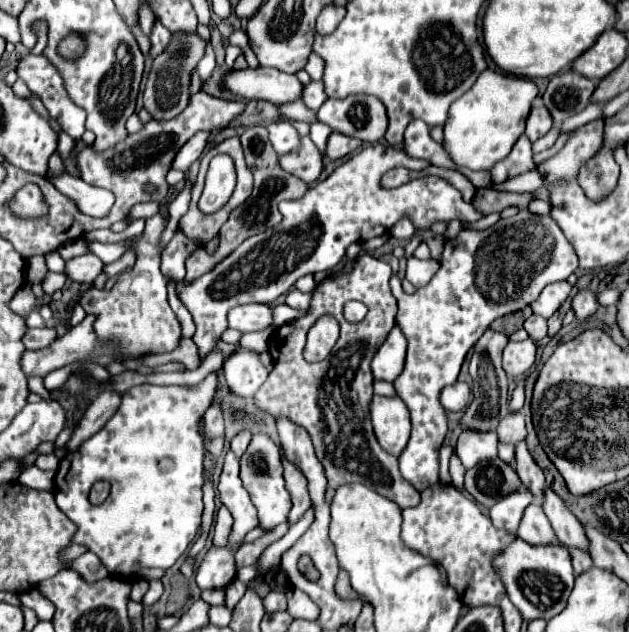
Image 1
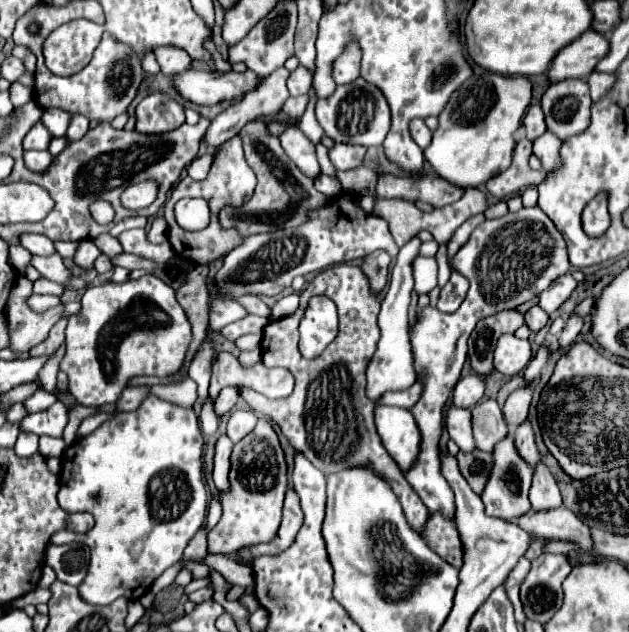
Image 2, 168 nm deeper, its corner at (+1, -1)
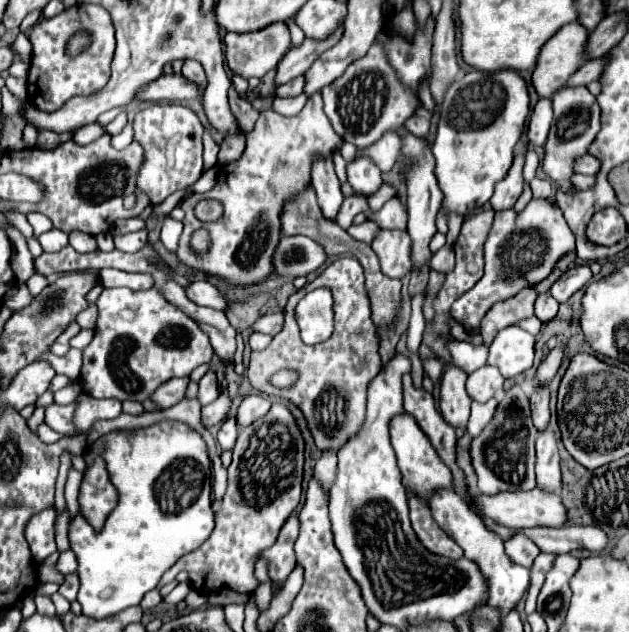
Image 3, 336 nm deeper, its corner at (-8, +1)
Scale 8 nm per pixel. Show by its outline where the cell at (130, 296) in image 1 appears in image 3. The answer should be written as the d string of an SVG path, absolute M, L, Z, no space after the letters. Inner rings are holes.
M105 288L97 300L97 310L95 334L83 350L81 368L81 388L93 398L143 402L165 380L189 376L193 368L213 356L207 332L175 304L167 302L157 288L145 292Z

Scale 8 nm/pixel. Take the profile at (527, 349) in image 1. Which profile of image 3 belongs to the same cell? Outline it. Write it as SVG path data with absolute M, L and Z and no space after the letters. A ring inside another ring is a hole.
M509 326L501 330L489 346L487 364L499 368L503 378L513 378L531 368L533 344L535 338L529 332L521 330L519 326Z

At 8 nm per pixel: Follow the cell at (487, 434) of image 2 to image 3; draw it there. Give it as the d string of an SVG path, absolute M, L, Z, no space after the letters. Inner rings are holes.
M493 398L493 400L487 400L487 402L483 402L483 404L479 404L479 402L473 402L473 406L471 406L471 418L469 418L469 424L467 424L467 432L475 438L475 436L479 436L483 430L485 430L485 426L493 420L493 416L495 416L495 410L497 410L497 400Z

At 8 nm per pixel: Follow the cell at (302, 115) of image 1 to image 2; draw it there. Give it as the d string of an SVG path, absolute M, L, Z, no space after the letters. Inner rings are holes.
M282 66L280 70L274 70L270 76L266 76L266 78L256 86L256 90L244 94L240 100L236 100L230 108L226 108L222 114L218 114L218 116L210 122L210 126L208 126L206 134L204 134L204 142L218 152L230 138L234 138L234 136L242 130L244 122L250 122L250 120L262 118L262 116L274 116L274 114L278 114L280 108L282 108L282 104L284 104L284 100L290 96L290 94L288 94L288 88L286 88L288 76L290 76L290 72L288 72L284 66Z

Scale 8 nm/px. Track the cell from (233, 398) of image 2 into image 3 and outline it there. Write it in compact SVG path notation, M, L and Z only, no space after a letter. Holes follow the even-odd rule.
M221 394L215 402L203 406L201 408L203 426L217 426L217 424L221 424L229 416L229 408L231 408L231 398L227 394Z

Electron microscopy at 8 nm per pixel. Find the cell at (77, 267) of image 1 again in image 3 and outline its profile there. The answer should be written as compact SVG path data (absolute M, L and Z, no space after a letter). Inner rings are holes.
M71 232L69 236L69 244L77 250L77 252L97 252L99 246L97 246L97 240L89 234L83 234L83 232Z

